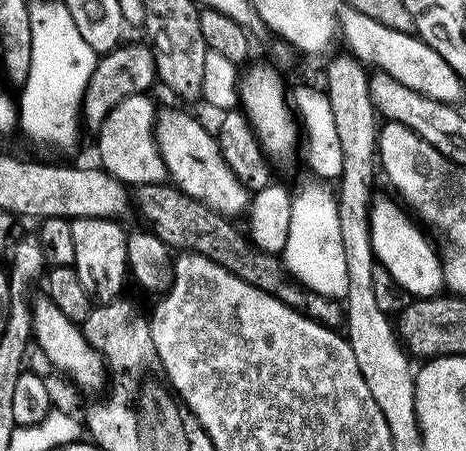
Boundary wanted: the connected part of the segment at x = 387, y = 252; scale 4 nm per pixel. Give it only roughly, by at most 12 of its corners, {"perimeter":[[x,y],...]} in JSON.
{"perimeter":[[389,199],[369,205],[373,258],[413,299],[442,294],[442,256]]}

